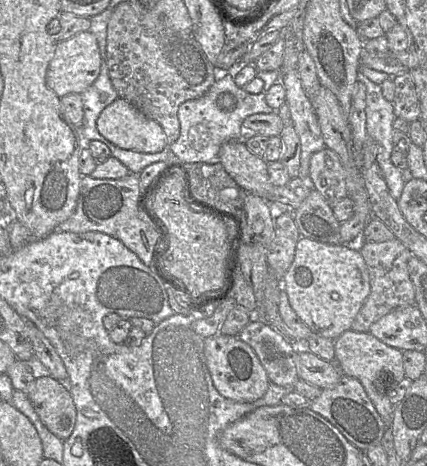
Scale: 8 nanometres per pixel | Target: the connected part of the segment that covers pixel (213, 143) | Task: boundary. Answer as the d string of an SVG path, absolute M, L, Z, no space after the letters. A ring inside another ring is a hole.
M235 69L218 72L218 79L203 96L185 101L179 106L180 136L169 148L180 163L219 163L220 147L229 140L241 140L246 135L242 126L245 118L253 114L274 112L266 102L265 92L250 94L244 91L236 85L234 76Z

